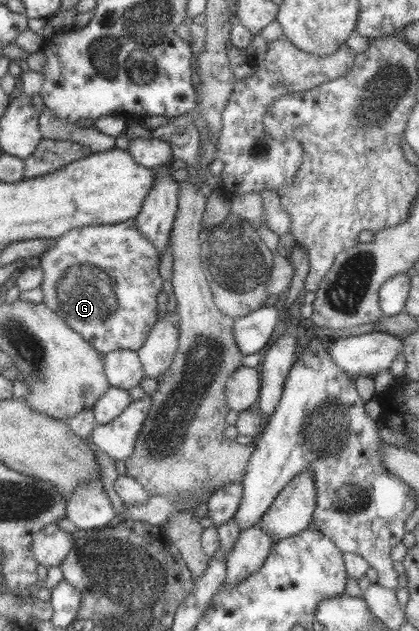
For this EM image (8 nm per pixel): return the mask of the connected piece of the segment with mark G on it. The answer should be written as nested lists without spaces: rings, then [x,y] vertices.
[[[130,219],[105,225],[74,227],[53,240],[48,250],[39,257],[43,279],[39,289],[47,309],[56,311],[69,329],[74,329],[93,349],[106,354],[118,349],[136,352],[147,339],[156,322],[156,295],[161,291],[162,279],[158,272],[160,255],[150,241]]]

